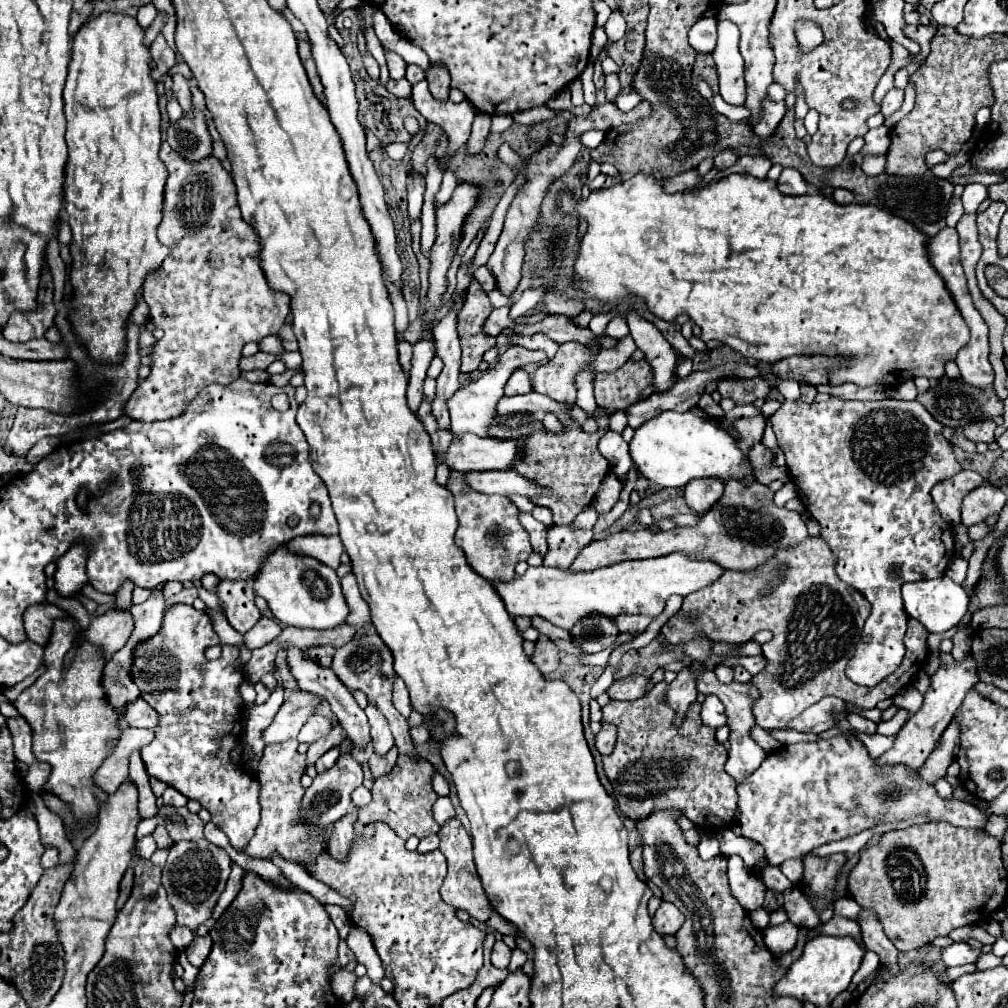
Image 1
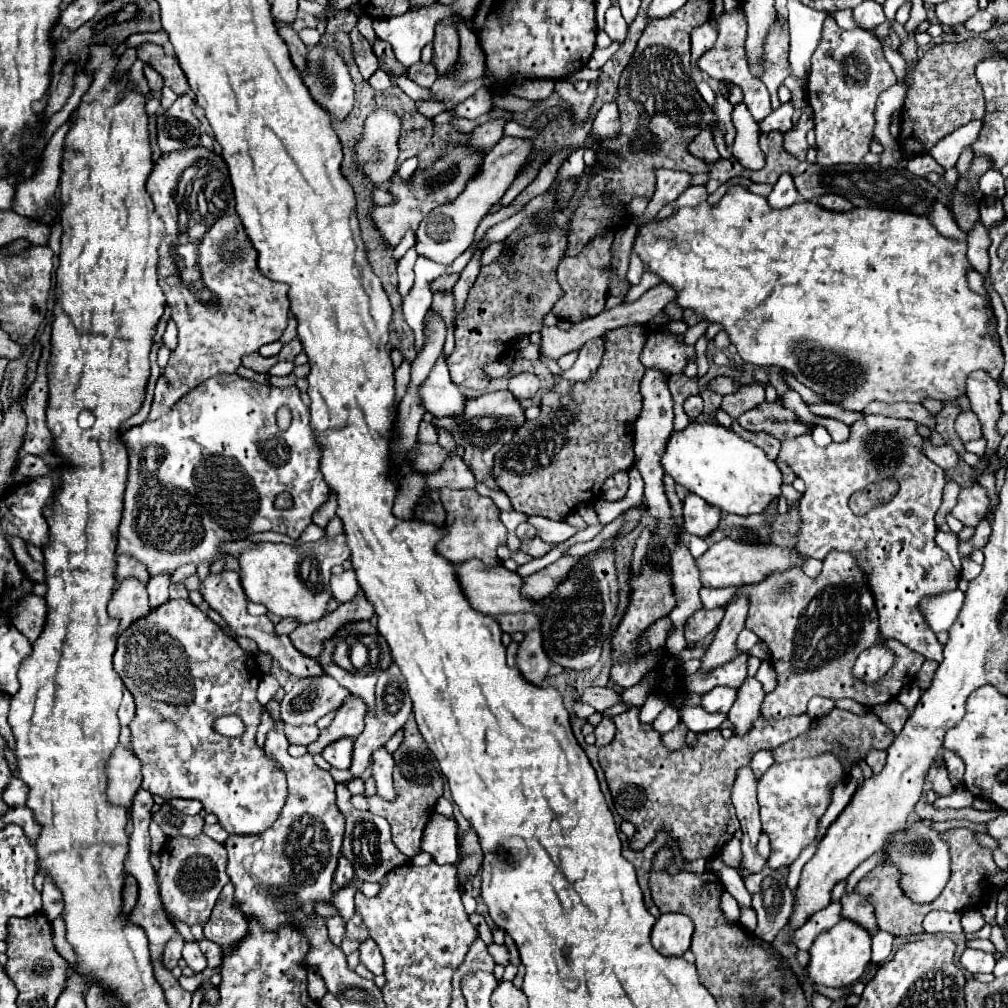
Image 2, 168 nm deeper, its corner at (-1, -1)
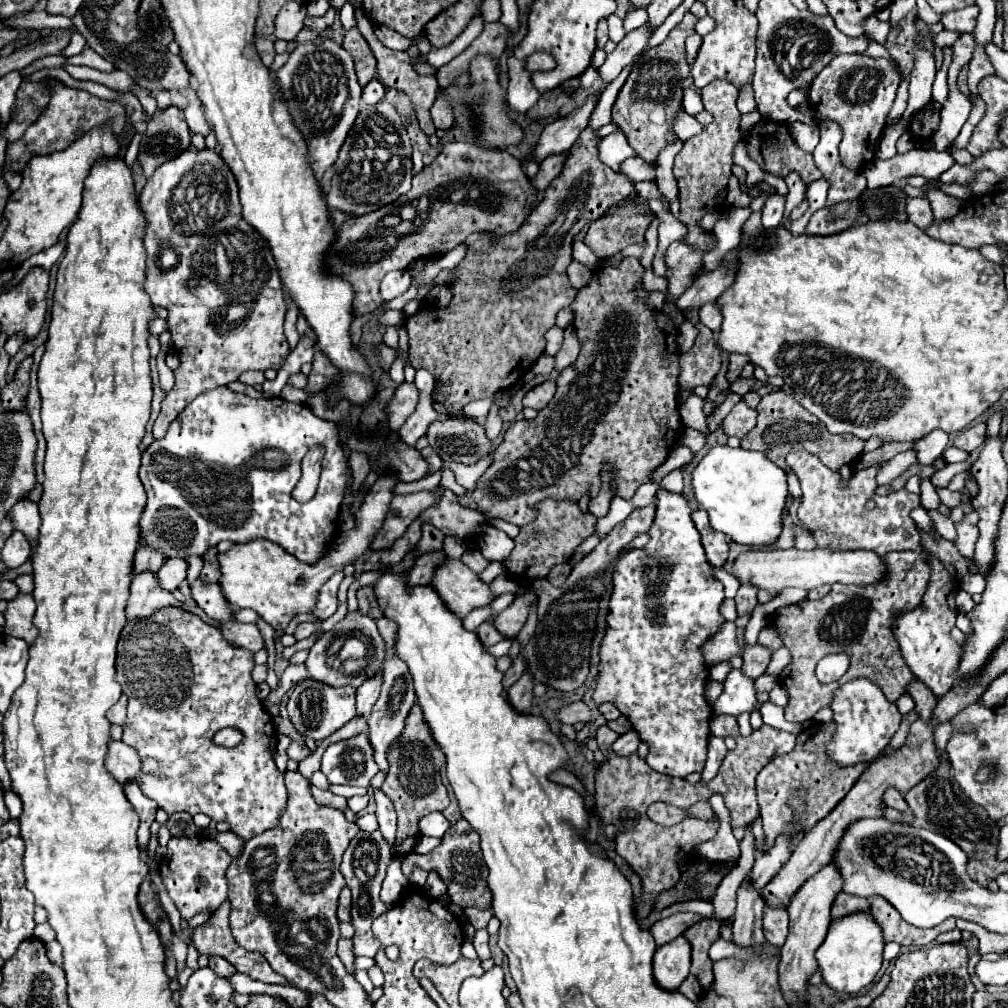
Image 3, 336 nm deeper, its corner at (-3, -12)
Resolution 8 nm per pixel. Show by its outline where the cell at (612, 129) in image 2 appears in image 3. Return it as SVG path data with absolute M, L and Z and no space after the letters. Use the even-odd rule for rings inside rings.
M616 130L614 134L602 138L600 156L602 156L602 162L604 162L606 166L610 166L614 172L620 172L620 164L622 164L626 158L634 156L634 150L630 148L626 136L624 136L620 130Z

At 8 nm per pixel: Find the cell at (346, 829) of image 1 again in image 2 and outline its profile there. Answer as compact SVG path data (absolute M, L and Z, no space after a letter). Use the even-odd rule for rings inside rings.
M340 855L338 867L336 867L336 873L334 873L334 881L336 881L340 887L344 887L346 881L352 879L352 877L354 877L354 867L352 867L352 863L350 863L344 855Z

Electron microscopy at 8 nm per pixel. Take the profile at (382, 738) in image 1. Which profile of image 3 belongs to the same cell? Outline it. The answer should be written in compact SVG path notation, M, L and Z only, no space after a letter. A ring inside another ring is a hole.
M374 790L374 798L376 798L376 818L380 822L380 832L382 832L384 840L388 842L388 846L394 846L394 840L396 840L394 804L390 804L390 800L386 800L386 796L382 796L382 790Z

